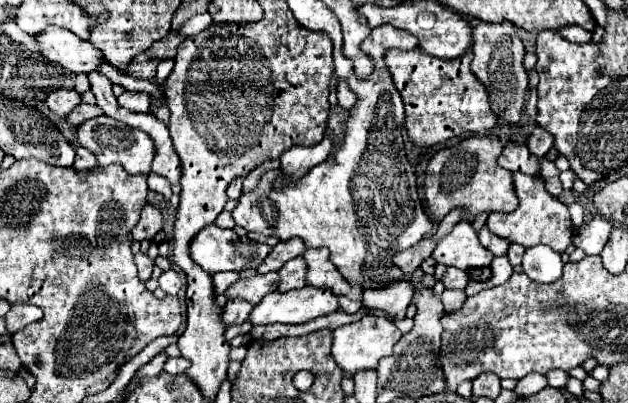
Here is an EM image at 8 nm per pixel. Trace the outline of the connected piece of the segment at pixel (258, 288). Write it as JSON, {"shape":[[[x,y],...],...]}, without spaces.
{"shape":[[[278,273],[254,275],[254,277],[248,277],[248,279],[240,279],[224,295],[228,297],[228,301],[242,299],[242,301],[250,301],[252,305],[256,305],[266,293],[270,293],[270,291],[276,289],[276,283],[278,283]]]}

